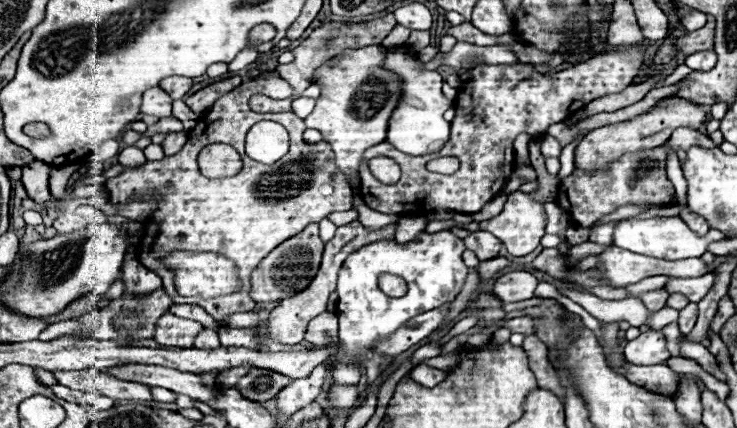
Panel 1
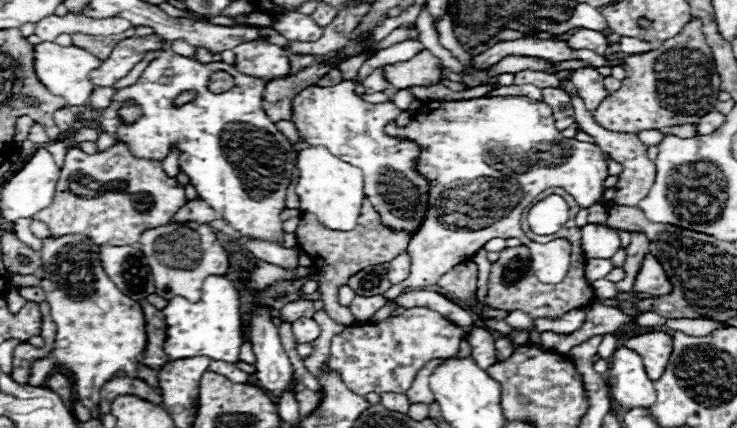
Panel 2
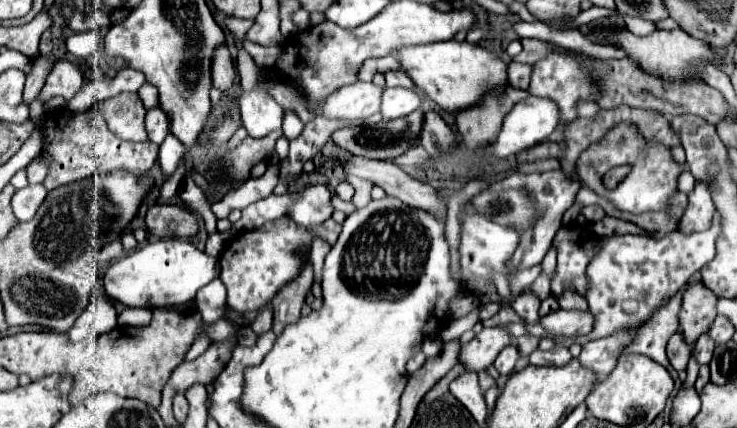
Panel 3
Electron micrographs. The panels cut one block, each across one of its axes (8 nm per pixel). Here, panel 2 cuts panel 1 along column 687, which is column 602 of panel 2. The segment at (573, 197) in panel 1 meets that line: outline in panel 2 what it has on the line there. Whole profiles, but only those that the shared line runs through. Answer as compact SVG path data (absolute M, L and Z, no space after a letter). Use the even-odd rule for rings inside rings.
M582 116L578 120L580 124L582 122L588 122L584 132L590 134L596 144L606 152L610 154L620 166L622 166L622 172L618 174L618 182L616 182L616 196L614 196L614 202L620 204L620 206L638 206L638 202L642 198L648 196L652 184L654 184L654 178L656 178L656 166L652 160L648 160L646 156L646 144L642 144L636 136L636 132L612 132L612 130L606 130L606 128L600 128L592 116Z

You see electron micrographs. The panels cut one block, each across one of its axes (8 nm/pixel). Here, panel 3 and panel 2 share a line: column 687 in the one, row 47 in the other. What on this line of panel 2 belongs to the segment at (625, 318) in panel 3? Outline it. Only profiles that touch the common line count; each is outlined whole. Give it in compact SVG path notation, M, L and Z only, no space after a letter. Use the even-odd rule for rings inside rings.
M242 42L236 48L232 48L232 52L236 54L236 70L254 78L264 78L264 80L272 80L278 76L286 76L290 72L290 58L286 54L284 48L274 46L270 42Z

